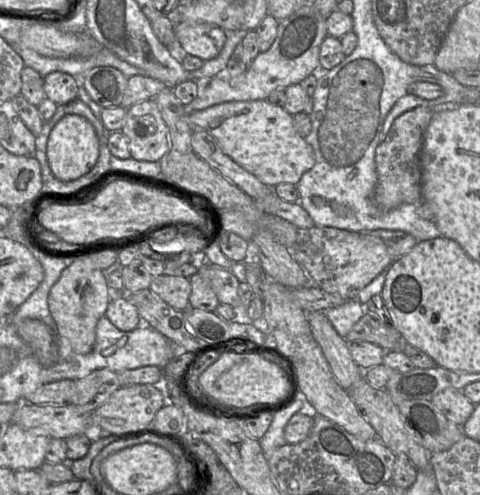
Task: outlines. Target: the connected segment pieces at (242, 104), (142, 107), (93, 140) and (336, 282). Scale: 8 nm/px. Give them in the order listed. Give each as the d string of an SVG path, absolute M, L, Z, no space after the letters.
M267 99L230 101L195 112L186 112L186 121L193 130L205 130L211 134L226 155L271 188L280 183L296 185L316 162L312 146L294 128L293 115L283 107L271 104Z
M154 99L130 106L121 131L135 160L160 162L170 150L169 129Z
M64 115L50 132L46 154L49 167L58 180L69 182L82 177L94 167L99 157L99 140L94 126L83 116Z
M313 226L300 230L293 246L287 248L291 256L315 282L315 286L338 294L344 299L355 299L358 293L394 261L384 242L362 232L352 232L327 226Z

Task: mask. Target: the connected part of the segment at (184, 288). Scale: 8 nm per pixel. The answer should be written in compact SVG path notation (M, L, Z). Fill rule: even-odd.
M165 274L153 276L149 289L177 310L189 308L191 283L187 277Z

